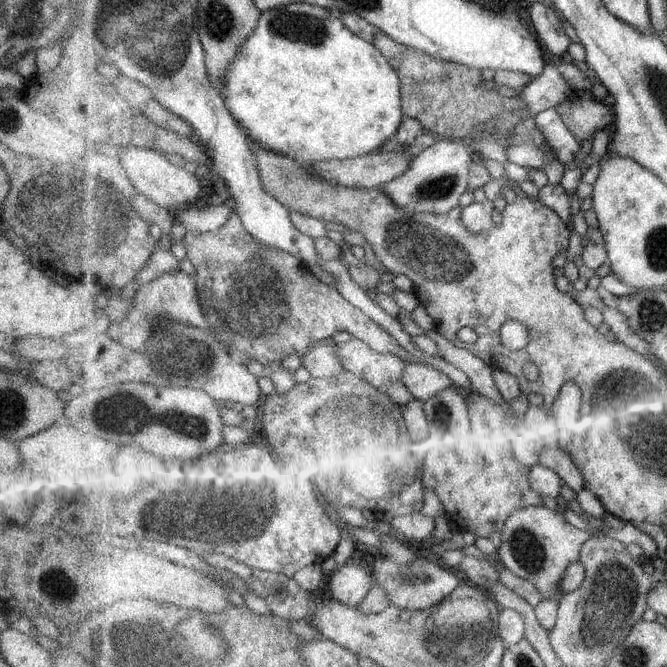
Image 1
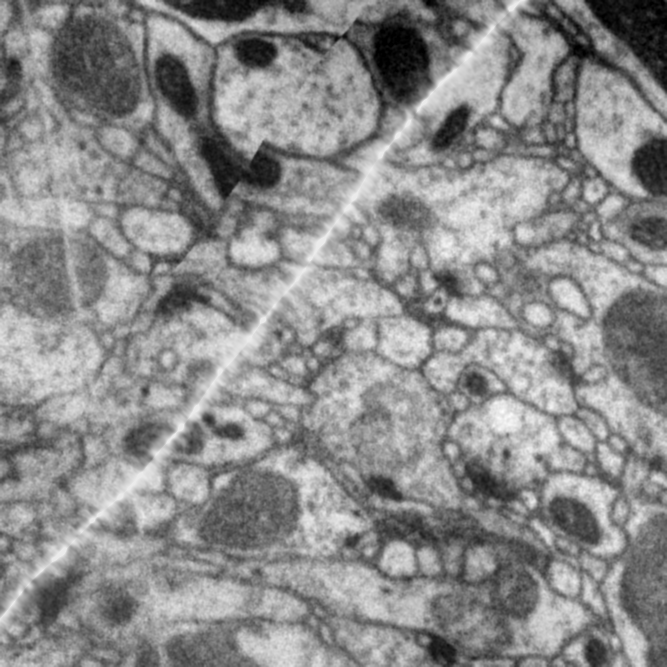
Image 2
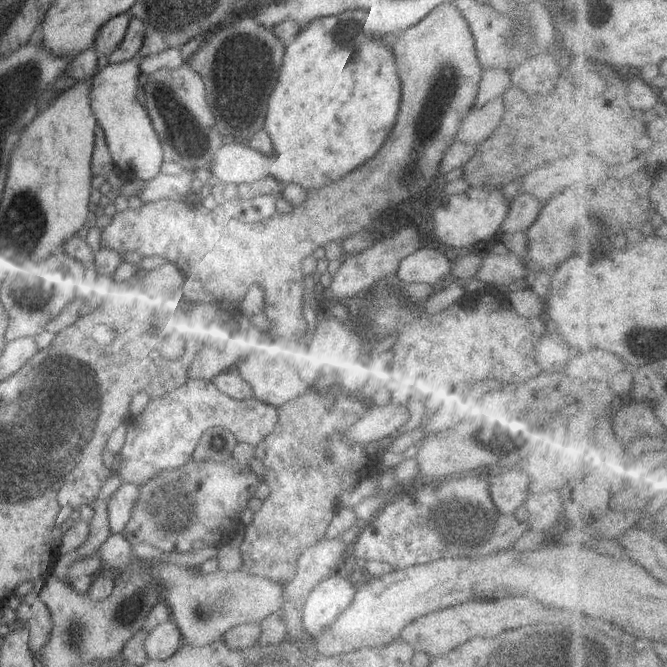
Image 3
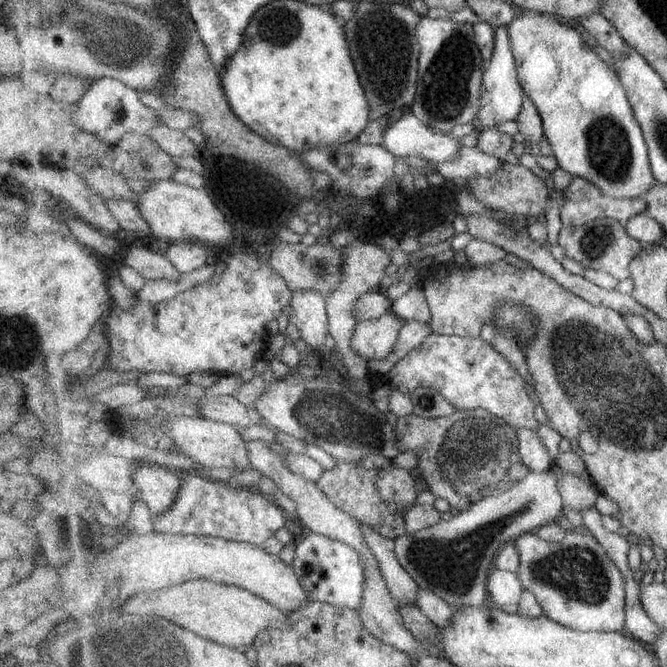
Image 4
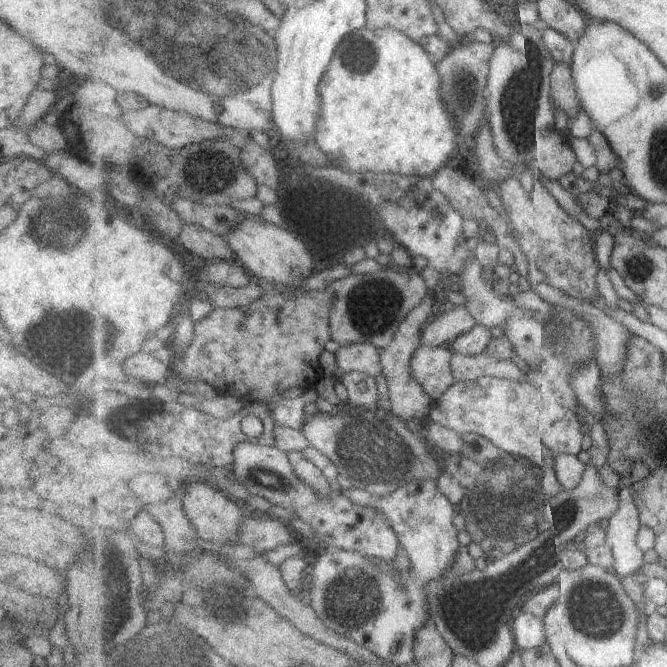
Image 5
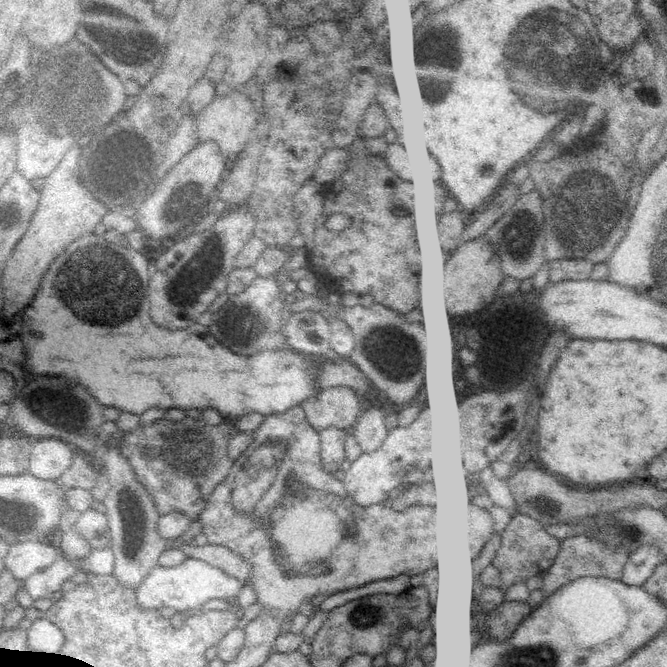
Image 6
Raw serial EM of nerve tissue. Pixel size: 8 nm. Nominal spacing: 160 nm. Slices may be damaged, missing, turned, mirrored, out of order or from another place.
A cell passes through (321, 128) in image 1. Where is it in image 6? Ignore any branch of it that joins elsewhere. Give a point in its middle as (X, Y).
(605, 409)

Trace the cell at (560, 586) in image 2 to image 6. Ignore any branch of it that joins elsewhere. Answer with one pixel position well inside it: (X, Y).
(48, 459)

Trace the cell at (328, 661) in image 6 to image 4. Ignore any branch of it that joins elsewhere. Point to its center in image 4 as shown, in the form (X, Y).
(599, 244)

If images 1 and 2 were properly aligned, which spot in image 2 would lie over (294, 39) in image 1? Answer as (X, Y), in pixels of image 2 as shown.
(243, 62)

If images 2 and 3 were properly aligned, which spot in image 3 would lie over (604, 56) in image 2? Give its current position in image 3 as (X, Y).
(55, 124)

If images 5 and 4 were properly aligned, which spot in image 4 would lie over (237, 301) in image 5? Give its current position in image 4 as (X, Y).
(188, 285)

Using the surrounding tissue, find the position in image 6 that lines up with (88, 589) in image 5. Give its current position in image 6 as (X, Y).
(159, 22)

